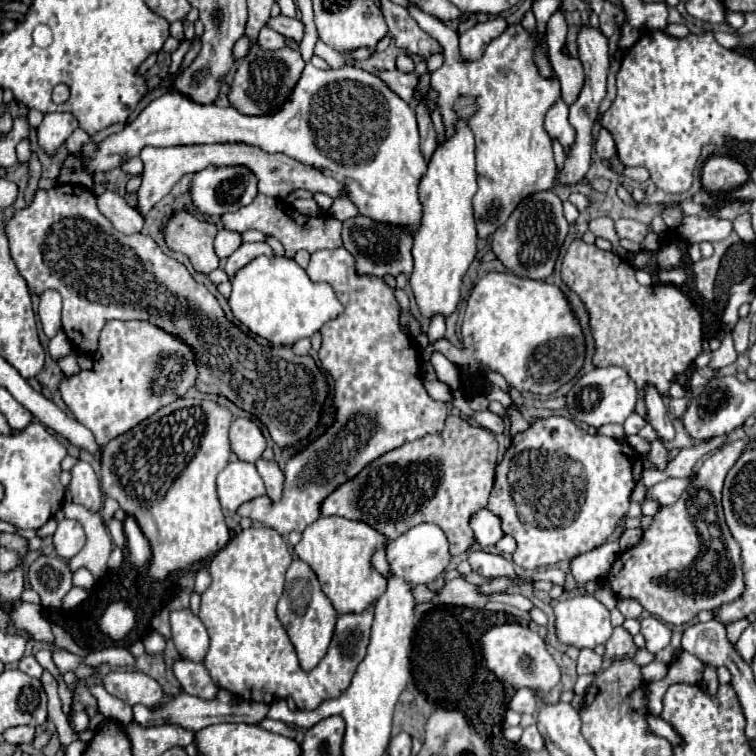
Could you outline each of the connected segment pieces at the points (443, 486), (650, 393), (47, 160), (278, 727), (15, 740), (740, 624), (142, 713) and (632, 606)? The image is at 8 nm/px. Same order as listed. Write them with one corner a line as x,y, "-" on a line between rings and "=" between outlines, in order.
447,416
443,432
423,436
385,452
367,464
355,478
337,486
321,502
321,516
341,516
365,522
381,532
385,536
385,546
373,554
371,562
379,574
391,578
391,568
385,556
387,544
417,524
437,524
445,532
451,544
449,552
453,556
467,552
475,544
469,520
475,512
487,506
489,492
493,488
495,464
497,440
493,432
481,426
471,426
459,416
=
647,388
647,394
645,394
645,402
647,402
647,422
655,428
659,440
667,442
667,440
673,440
675,438
675,428
671,424
671,418
667,414
667,408
663,404
663,396
659,396
659,392
655,388
=
30,126
29,132
30,134
27,140
29,140
31,143
32,152
38,155
38,158
42,164
42,176
51,179
57,179
60,168
68,156
69,151
67,150
66,146
63,145
55,155
49,156
39,148
39,145
37,144
35,128
=
263,720
263,724
259,724
261,728
265,730
271,730
271,732
277,732
277,734
283,734
283,736
289,736
289,738
295,738
297,732
293,728
289,728
285,722
279,722
279,720
=
17,726
11,728
3,734
7,744
31,744
35,738
35,728
33,726
=
747,618
737,620
735,624
729,624
729,626
727,626
727,640
729,640
731,644
735,644
735,642
739,640
741,632
743,632
747,626
749,626
749,620
747,620
=
219,690
217,696
213,700
201,700
197,696
189,696
189,694
181,694
177,698
173,698
171,702
163,704
159,710
149,710
143,704
135,704
133,706
133,722
137,722
139,726
159,726
165,722
173,722
179,724
187,730
201,730
205,726
211,724
221,724
221,722
245,722
245,724
259,724
263,718
267,718
269,712
269,704
265,702
243,702
243,704
235,704
231,700
231,692
229,690
=
623,598
623,600
619,600
619,602
617,602
617,608
619,608
619,612
621,612
625,618
639,618
641,612
643,612
641,604
639,604
637,600
633,600
633,598

